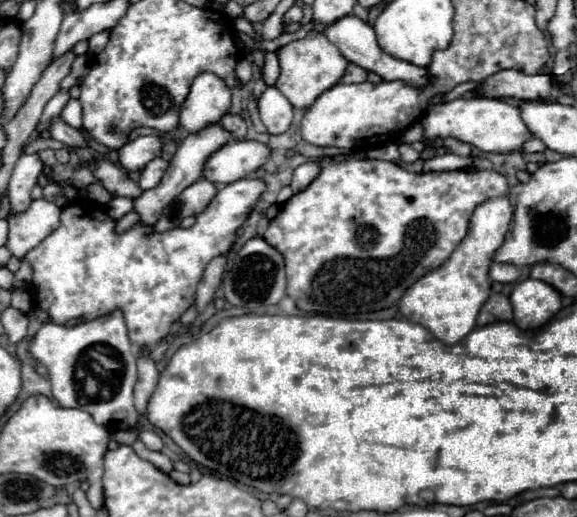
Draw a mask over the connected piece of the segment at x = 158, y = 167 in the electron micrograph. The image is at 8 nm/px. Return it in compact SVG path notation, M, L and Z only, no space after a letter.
M161 157L153 159L151 163L147 163L147 165L143 167L143 171L141 171L139 185L141 185L143 189L153 189L153 187L161 181L161 177L163 177L163 173L165 173L167 165L169 165L169 163L167 163L167 161L163 161Z

